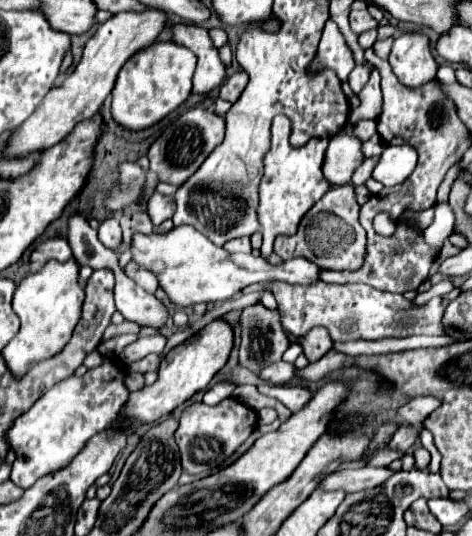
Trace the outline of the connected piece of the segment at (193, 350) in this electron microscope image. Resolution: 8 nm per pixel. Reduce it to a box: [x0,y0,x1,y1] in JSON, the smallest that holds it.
[122,320,234,430]

